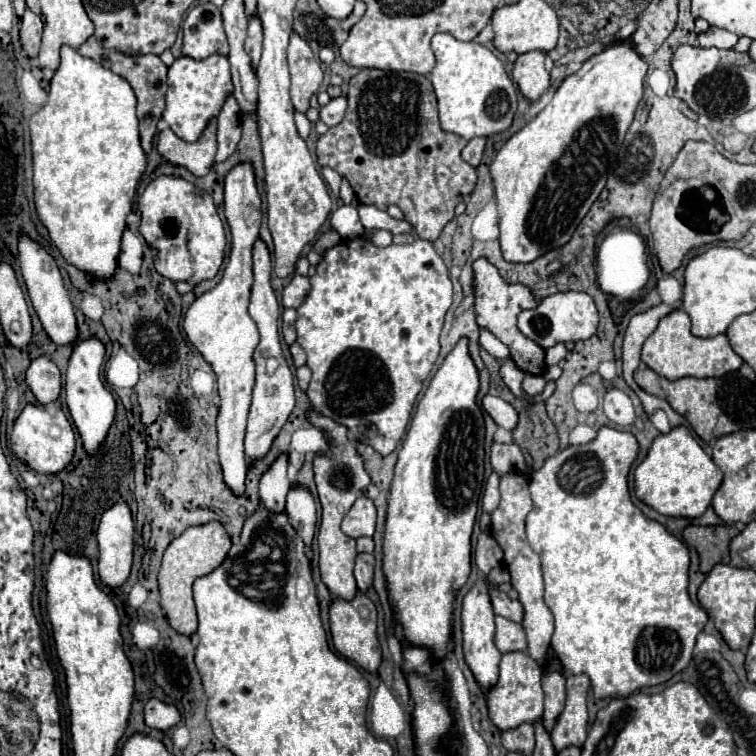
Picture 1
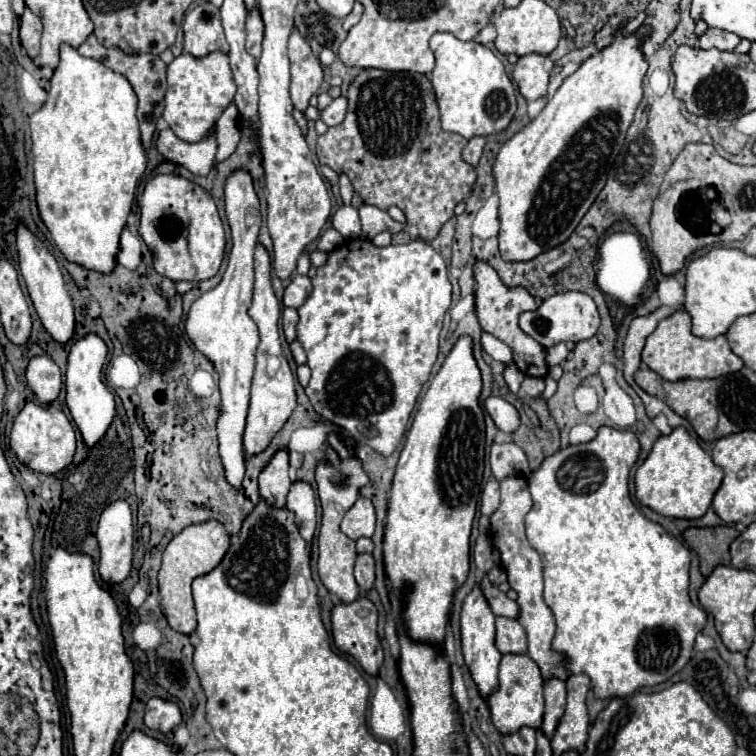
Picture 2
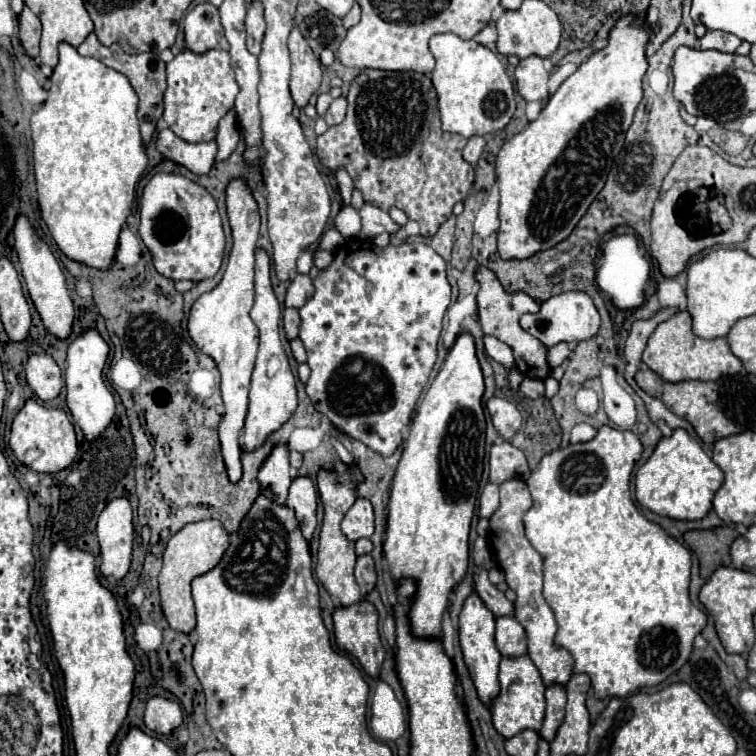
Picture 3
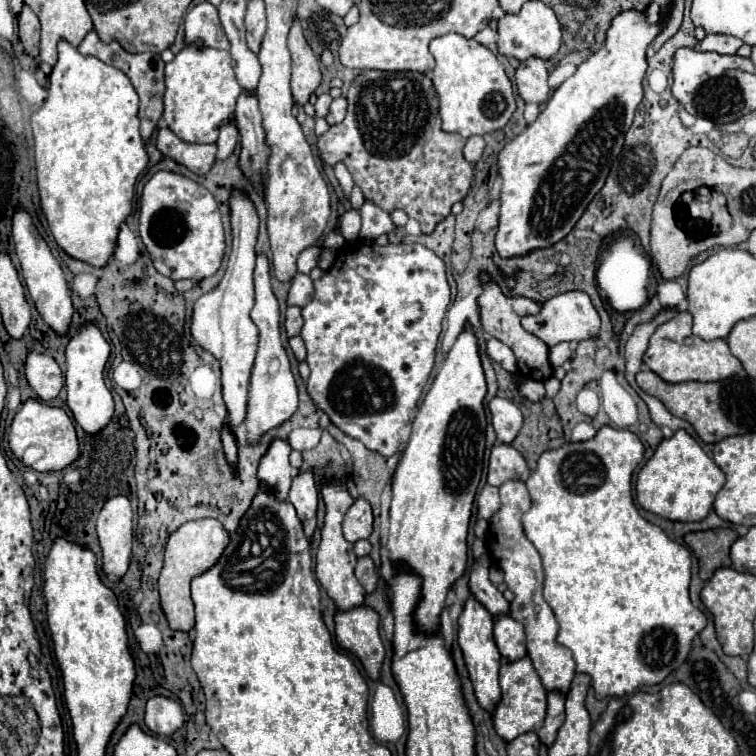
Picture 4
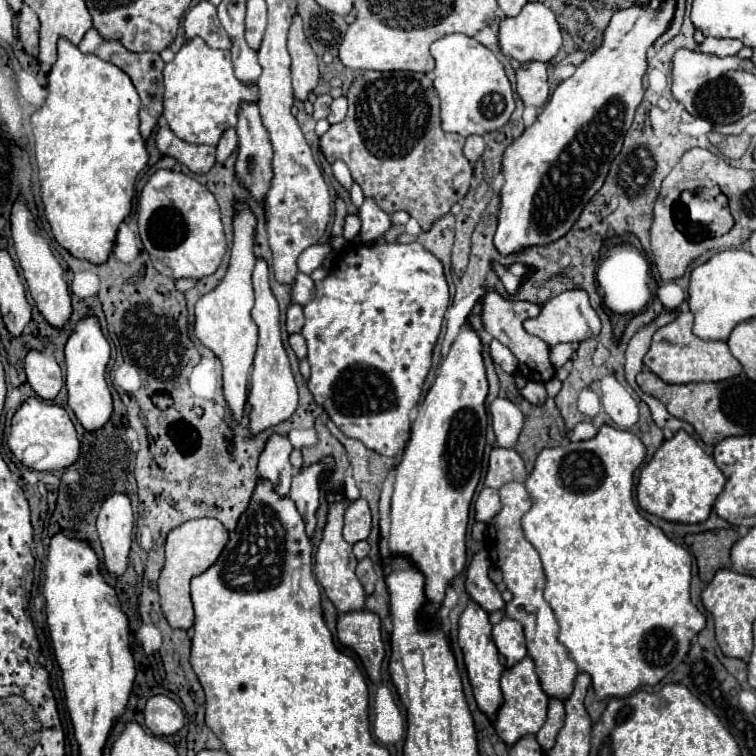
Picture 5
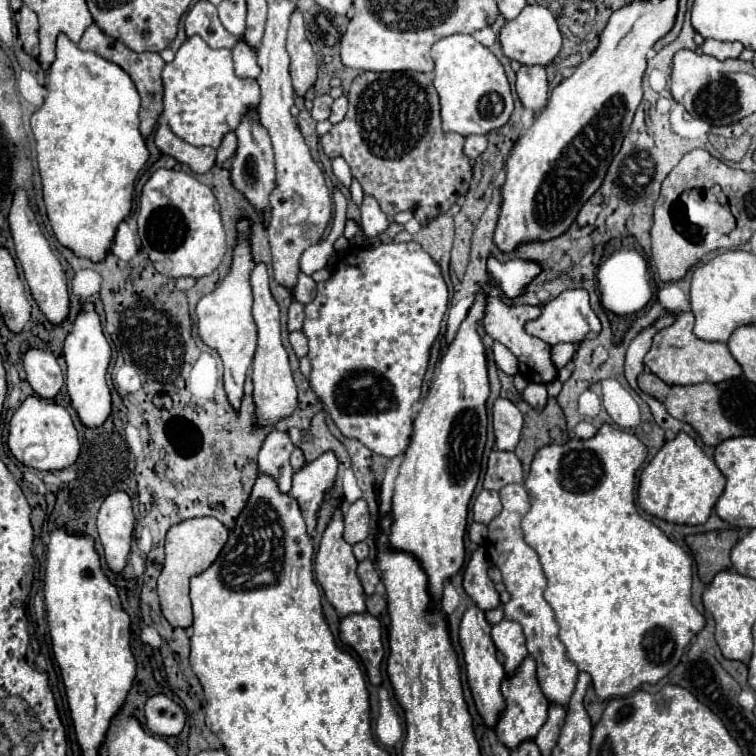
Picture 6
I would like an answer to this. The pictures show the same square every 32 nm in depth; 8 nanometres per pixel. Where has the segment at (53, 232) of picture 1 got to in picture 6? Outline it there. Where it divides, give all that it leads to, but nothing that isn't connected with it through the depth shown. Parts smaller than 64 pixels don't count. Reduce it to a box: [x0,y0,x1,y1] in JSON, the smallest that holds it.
[32,34,149,260]

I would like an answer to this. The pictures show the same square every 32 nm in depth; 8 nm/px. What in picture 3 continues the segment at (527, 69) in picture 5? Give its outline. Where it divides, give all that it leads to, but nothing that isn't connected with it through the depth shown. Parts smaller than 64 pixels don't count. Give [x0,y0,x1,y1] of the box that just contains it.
[514,56,548,102]

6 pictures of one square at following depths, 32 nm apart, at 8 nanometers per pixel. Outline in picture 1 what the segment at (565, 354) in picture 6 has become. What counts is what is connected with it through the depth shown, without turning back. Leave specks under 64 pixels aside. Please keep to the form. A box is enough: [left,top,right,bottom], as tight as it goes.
[546,344,568,366]

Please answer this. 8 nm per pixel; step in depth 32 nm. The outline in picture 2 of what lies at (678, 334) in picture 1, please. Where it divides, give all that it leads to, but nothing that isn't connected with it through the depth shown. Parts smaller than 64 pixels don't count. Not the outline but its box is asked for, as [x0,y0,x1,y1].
[642,310,742,382]

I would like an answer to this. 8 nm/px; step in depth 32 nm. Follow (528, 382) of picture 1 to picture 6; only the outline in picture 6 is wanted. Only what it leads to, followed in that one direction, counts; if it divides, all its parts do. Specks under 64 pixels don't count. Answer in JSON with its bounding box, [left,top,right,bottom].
[522,384,548,410]

